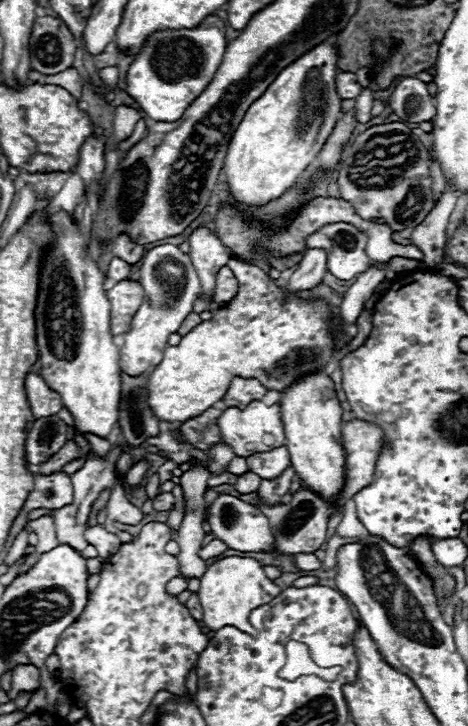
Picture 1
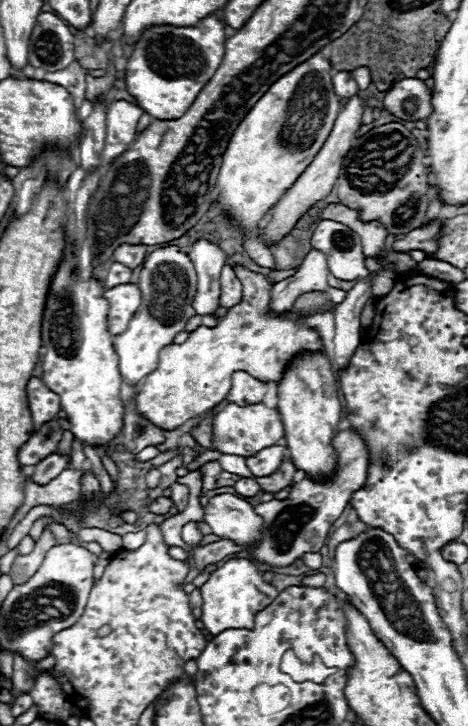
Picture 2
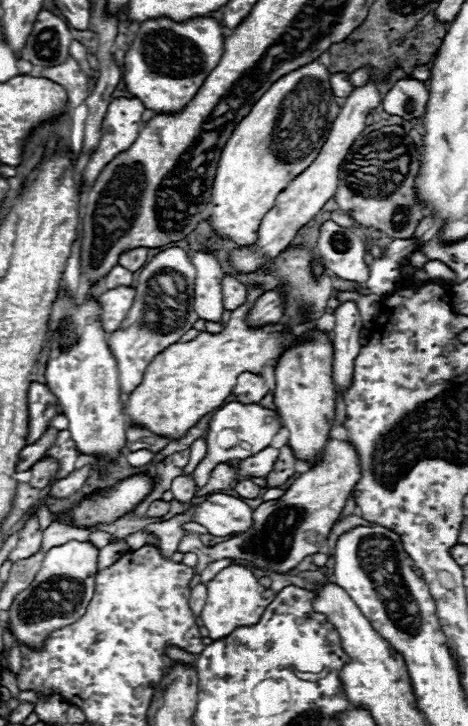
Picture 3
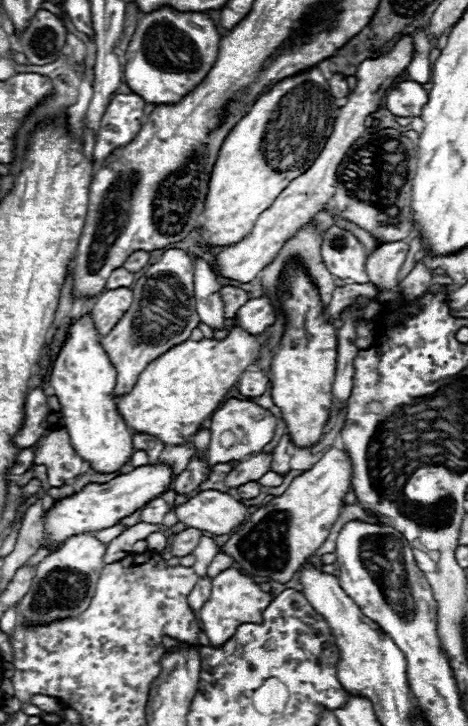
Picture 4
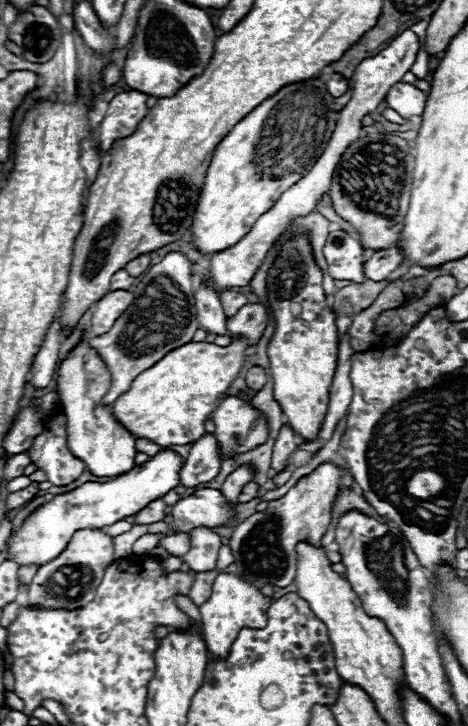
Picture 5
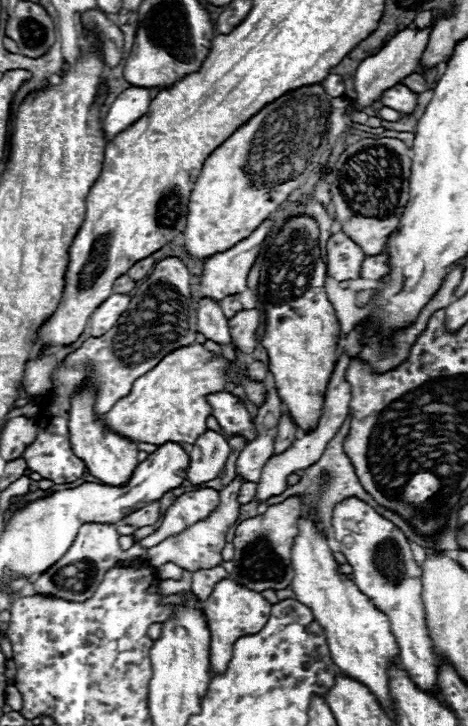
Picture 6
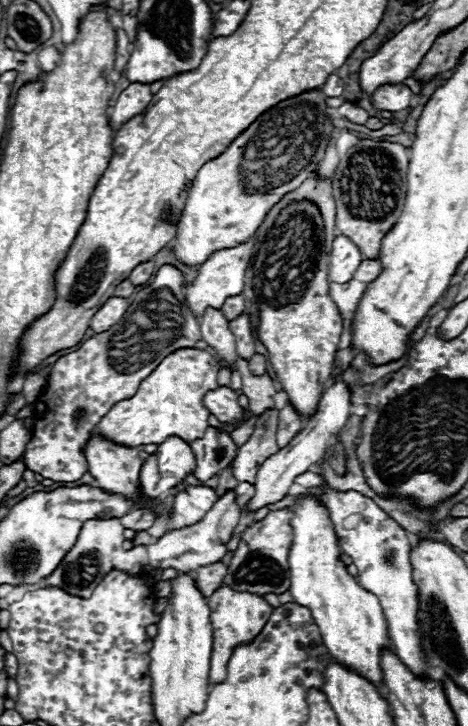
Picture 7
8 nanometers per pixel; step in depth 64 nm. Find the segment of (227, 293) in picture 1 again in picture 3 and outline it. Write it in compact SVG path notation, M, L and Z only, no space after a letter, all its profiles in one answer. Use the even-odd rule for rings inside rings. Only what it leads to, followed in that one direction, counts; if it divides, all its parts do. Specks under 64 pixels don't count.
M224 274L222 278L222 304L226 310L238 308L246 300L246 288L234 274Z

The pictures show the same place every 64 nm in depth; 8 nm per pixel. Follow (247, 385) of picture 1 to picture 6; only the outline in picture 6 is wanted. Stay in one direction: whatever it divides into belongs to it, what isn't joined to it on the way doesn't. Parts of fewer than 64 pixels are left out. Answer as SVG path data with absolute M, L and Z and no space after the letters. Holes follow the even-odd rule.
M252 362L248 366L248 378L254 382L262 382L266 376L266 366L262 362Z

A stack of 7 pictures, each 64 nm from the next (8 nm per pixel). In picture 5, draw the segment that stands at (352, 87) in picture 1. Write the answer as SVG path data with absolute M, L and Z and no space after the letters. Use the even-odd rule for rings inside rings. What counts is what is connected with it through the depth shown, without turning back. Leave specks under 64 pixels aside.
M334 74L330 80L326 80L326 88L334 98L340 98L342 94L346 94L348 90L348 82L342 74Z

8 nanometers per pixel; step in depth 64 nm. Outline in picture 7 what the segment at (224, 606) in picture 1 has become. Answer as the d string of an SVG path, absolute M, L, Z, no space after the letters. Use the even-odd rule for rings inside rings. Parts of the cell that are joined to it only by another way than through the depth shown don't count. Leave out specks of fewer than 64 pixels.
M220 586L212 596L206 598L206 604L210 608L210 624L212 624L212 658L210 658L210 684L222 682L226 678L226 664L232 656L232 650L238 644L250 642L252 638L256 638L260 634L260 630L266 626L270 614L272 614L272 606L256 594L248 594L248 592L236 592L230 586Z

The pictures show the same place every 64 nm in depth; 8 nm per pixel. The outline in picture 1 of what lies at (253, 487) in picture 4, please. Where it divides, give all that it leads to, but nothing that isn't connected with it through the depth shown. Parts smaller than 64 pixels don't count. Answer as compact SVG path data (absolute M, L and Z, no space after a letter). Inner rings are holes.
M246 472L246 474L238 476L234 488L236 488L240 494L248 494L248 492L256 492L258 486L260 486L260 482L262 482L262 478L260 478L258 474L254 474L254 472Z

